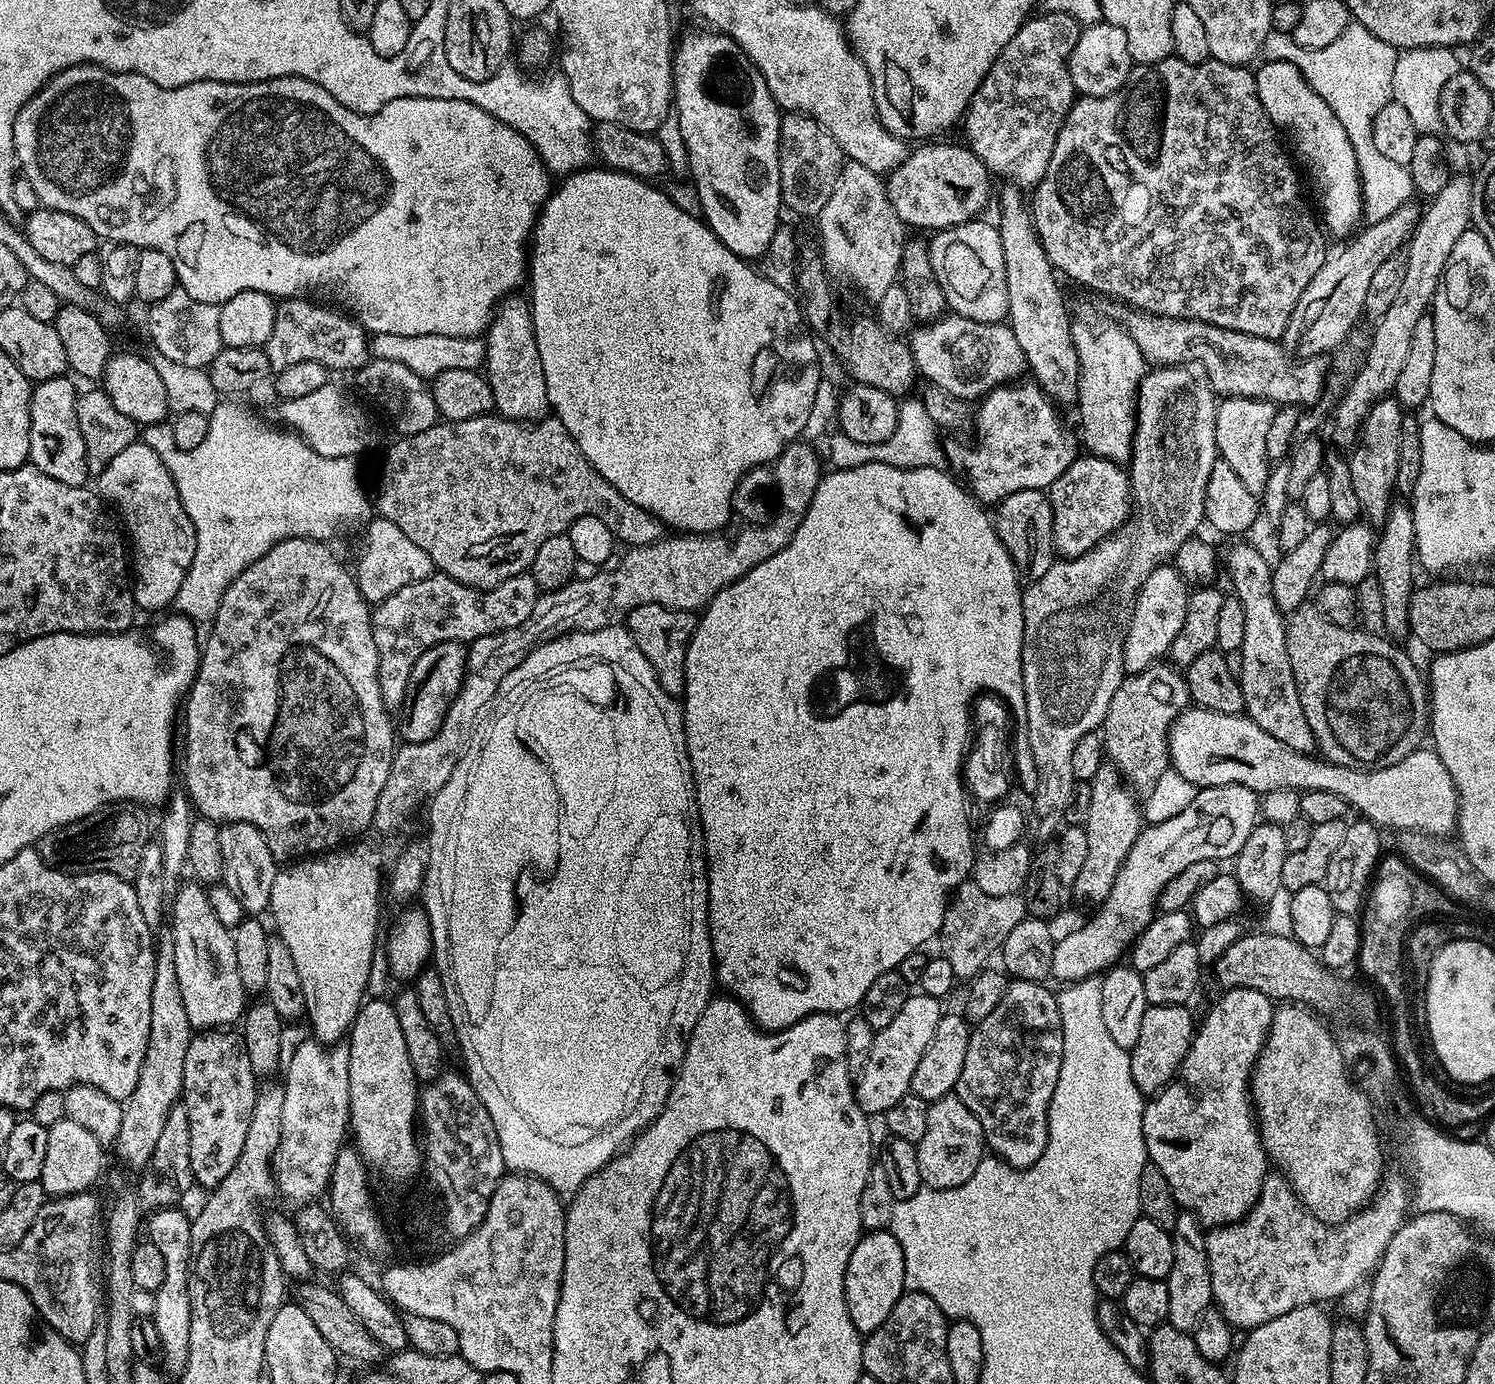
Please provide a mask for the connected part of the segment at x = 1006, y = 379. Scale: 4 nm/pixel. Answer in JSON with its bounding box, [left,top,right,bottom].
[906,314,1026,402]

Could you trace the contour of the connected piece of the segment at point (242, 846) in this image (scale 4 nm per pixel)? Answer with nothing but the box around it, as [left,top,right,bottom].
[218,822,278,914]

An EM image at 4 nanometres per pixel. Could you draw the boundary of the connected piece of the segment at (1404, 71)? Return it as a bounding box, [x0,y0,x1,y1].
[1392,47,1462,135]

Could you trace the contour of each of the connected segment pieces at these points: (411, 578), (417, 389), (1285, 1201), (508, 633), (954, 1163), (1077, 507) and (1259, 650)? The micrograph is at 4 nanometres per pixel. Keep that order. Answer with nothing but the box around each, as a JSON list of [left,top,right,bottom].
[[354,518,433,605],[354,358,438,436],[1204,1172,1410,1330],[372,442,822,831],[916,1094,986,1188],[1047,454,1132,557],[1228,544,1317,754]]

